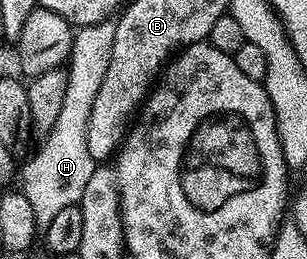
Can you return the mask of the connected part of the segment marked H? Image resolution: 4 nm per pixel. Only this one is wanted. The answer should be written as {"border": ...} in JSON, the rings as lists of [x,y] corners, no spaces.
{"border":[[[111,22],[99,23],[80,27],[75,33],[74,42],[71,45],[70,56],[66,65],[65,97],[57,116],[57,123],[44,137],[41,152],[37,153],[23,168],[21,172],[21,192],[32,205],[33,214],[41,228],[47,227],[64,208],[78,205],[85,192],[85,186],[92,178],[97,164],[88,153],[88,122],[89,113],[92,112],[94,97],[101,88],[105,71],[109,66],[109,57],[112,55],[113,36],[116,35],[115,25]]]}

